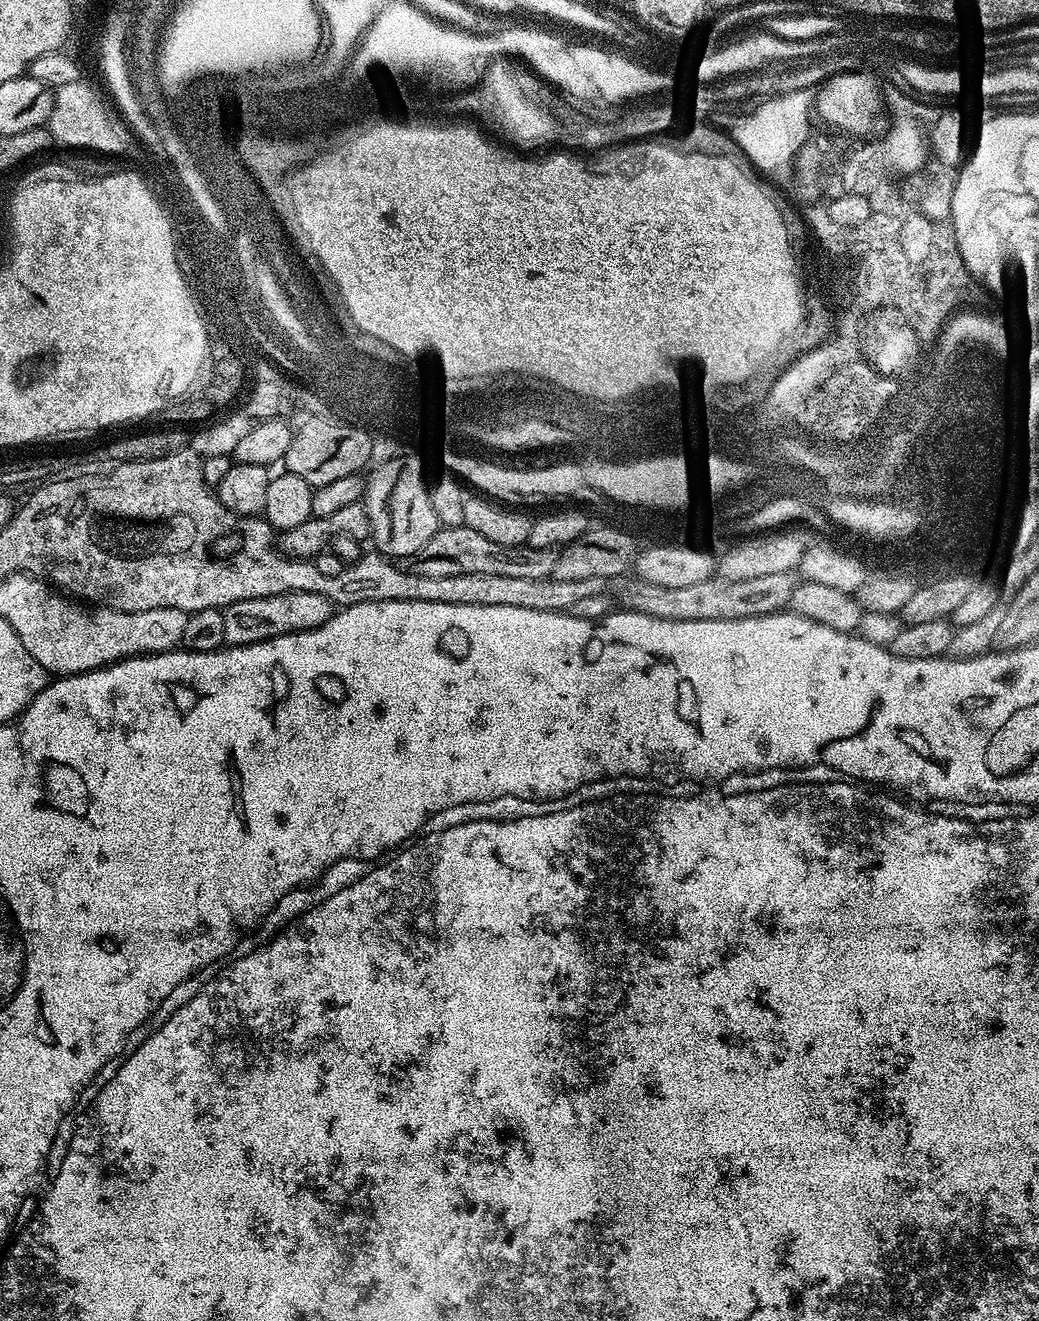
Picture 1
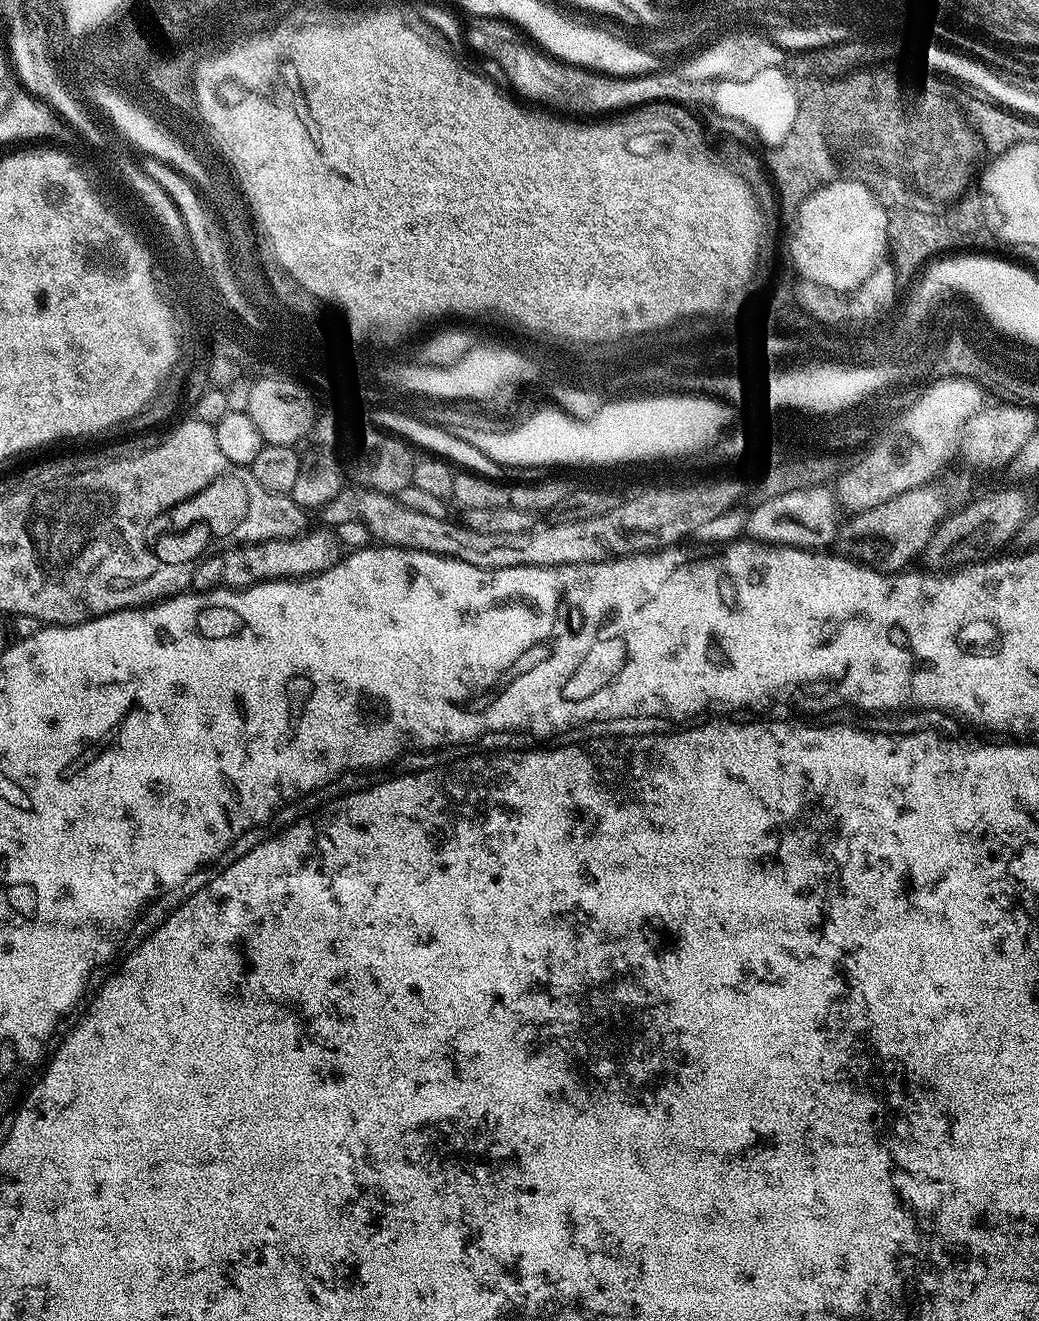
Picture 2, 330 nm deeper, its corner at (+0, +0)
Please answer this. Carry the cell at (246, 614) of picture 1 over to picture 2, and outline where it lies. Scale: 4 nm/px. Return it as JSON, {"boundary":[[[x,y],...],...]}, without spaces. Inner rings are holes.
{"boundary":[[[319,526],[311,532],[305,530],[299,536],[282,536],[254,542],[237,544],[235,548],[223,553],[224,581],[227,587],[234,589],[249,588],[267,580],[291,580],[305,576],[316,576],[334,566],[345,555],[346,547],[340,541],[339,531],[328,526]]]}

